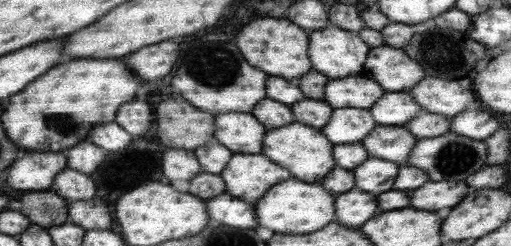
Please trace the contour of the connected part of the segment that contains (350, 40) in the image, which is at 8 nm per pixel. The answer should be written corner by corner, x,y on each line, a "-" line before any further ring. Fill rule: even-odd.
335,25
309,34
309,58
313,58
313,70
329,79
362,74
371,50
359,34

